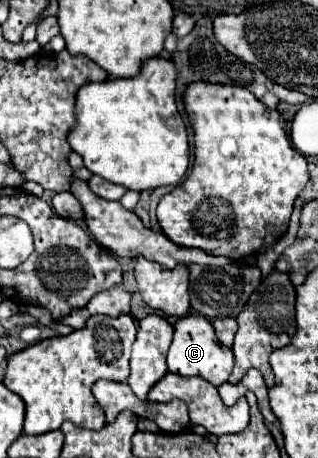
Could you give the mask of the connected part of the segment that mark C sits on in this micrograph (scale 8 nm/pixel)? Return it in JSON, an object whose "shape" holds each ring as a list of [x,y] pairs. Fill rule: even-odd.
{"shape":[[[193,313],[193,315],[181,317],[175,323],[175,335],[173,335],[173,343],[169,347],[169,355],[167,355],[167,367],[171,373],[199,375],[199,377],[207,379],[209,383],[213,383],[215,387],[219,387],[219,385],[227,383],[227,377],[233,371],[233,365],[235,365],[233,351],[219,345],[213,325],[205,317],[199,317],[199,313]]]}

